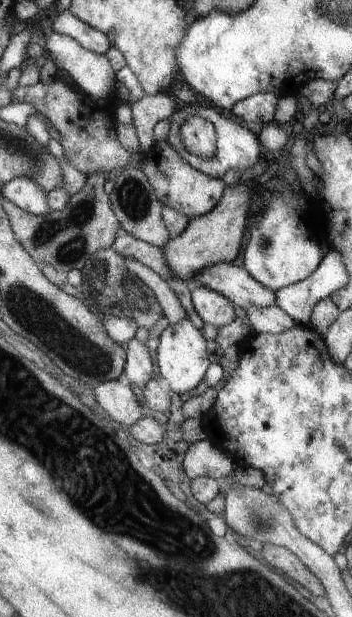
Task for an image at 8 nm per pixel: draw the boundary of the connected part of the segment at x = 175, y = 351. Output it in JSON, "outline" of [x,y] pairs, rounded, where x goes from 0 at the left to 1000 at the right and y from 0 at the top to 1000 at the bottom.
{"outline":[[[537,514],[514,517],[509,524],[480,525],[463,535],[446,566],[446,590],[452,592],[452,605],[480,618],[486,630],[509,642],[557,630],[565,618],[582,611],[582,601],[594,595],[582,549],[577,549],[571,536],[560,536],[543,527]]]}

